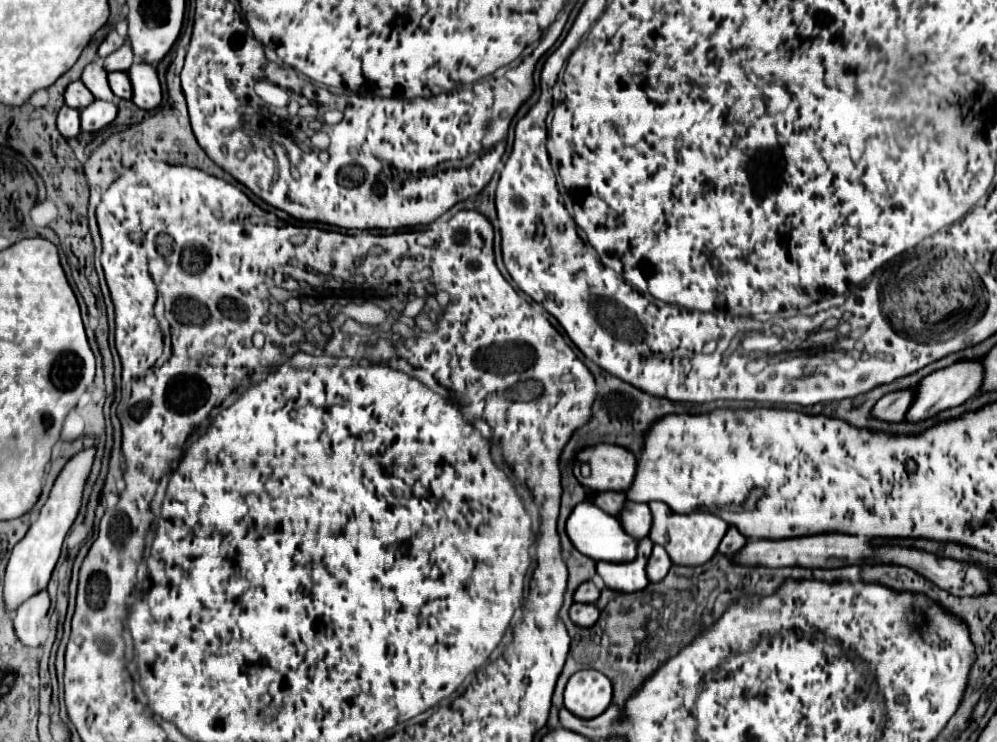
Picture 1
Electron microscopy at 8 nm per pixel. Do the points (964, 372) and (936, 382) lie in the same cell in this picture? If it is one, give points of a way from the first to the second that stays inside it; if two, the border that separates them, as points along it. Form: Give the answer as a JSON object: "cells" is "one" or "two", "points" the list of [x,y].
{"cells":"one","points":[[951,380]]}

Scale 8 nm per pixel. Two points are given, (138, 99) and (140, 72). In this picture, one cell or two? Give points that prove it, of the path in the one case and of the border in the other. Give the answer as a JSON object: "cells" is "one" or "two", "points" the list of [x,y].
{"cells":"one","points":[[140,86]]}

